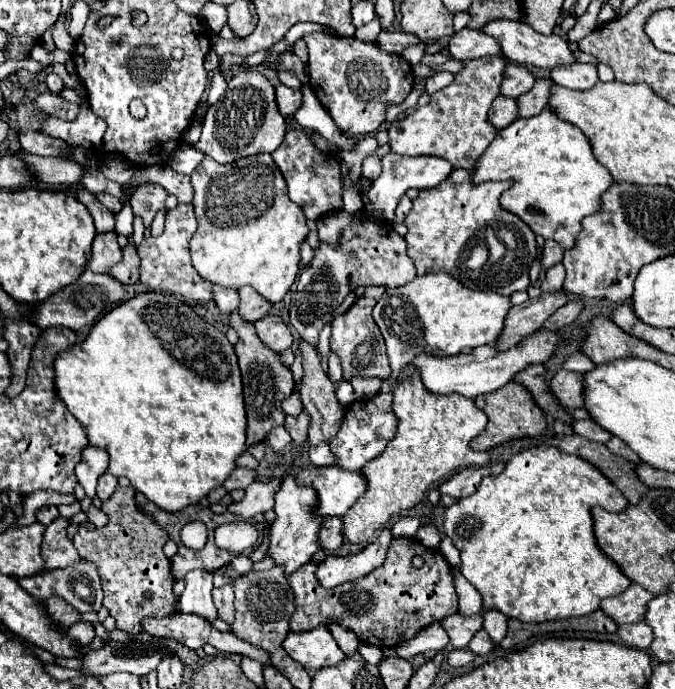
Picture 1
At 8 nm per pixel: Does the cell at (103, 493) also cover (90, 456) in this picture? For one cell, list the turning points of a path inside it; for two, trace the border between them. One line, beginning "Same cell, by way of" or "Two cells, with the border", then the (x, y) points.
Two cells, with the border (96, 495), (96, 486), (98, 480), (100, 479), (100, 476), (103, 473), (106, 473), (108, 470)

